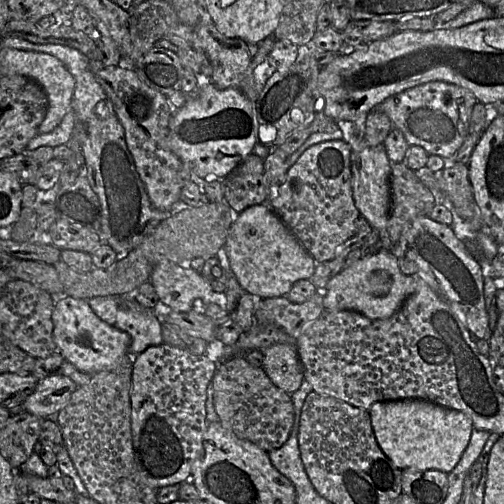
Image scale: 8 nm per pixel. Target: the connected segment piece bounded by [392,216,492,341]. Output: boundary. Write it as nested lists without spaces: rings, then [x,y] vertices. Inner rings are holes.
[[[428,216],[417,217],[403,231],[399,241],[392,247],[404,273],[414,273],[439,294],[456,312],[470,333],[478,339],[489,341],[492,332],[489,329],[488,312],[484,299],[485,268],[479,259],[473,256],[464,241],[457,238],[450,225],[438,223]]]

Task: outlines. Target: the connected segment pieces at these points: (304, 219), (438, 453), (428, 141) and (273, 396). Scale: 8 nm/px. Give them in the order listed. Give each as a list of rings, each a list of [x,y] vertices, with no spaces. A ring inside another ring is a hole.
[[[329,140],[310,146],[287,170],[284,183],[274,198],[267,202],[316,263],[332,260],[337,249],[355,235],[355,222],[360,213],[352,196],[351,152],[351,145],[343,140]]]
[[[423,400],[375,402],[369,414],[379,447],[400,470],[412,467],[449,474],[467,448],[474,429],[467,414]]]
[[[431,81],[387,98],[377,109],[389,117],[393,127],[403,133],[410,146],[421,146],[428,155],[438,155],[447,160],[455,154],[469,135],[470,118],[476,103],[476,97],[468,89],[447,82]]]
[[[245,355],[219,362],[212,378],[214,407],[219,421],[238,438],[248,440],[266,452],[288,440],[294,422],[291,395],[275,386],[263,367],[251,365]]]

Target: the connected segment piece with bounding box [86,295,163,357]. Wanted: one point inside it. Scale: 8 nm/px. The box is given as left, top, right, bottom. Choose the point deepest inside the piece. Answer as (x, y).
(121, 312)

